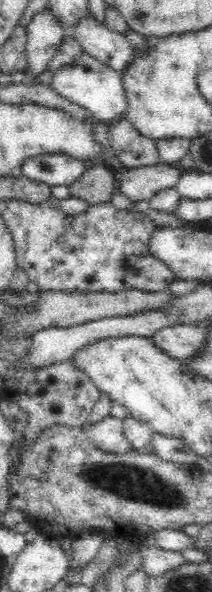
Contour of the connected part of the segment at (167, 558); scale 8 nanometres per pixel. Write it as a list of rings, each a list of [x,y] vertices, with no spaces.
[[[140,546],[141,569],[149,576],[159,576],[188,562],[181,551],[163,550],[159,546]]]

